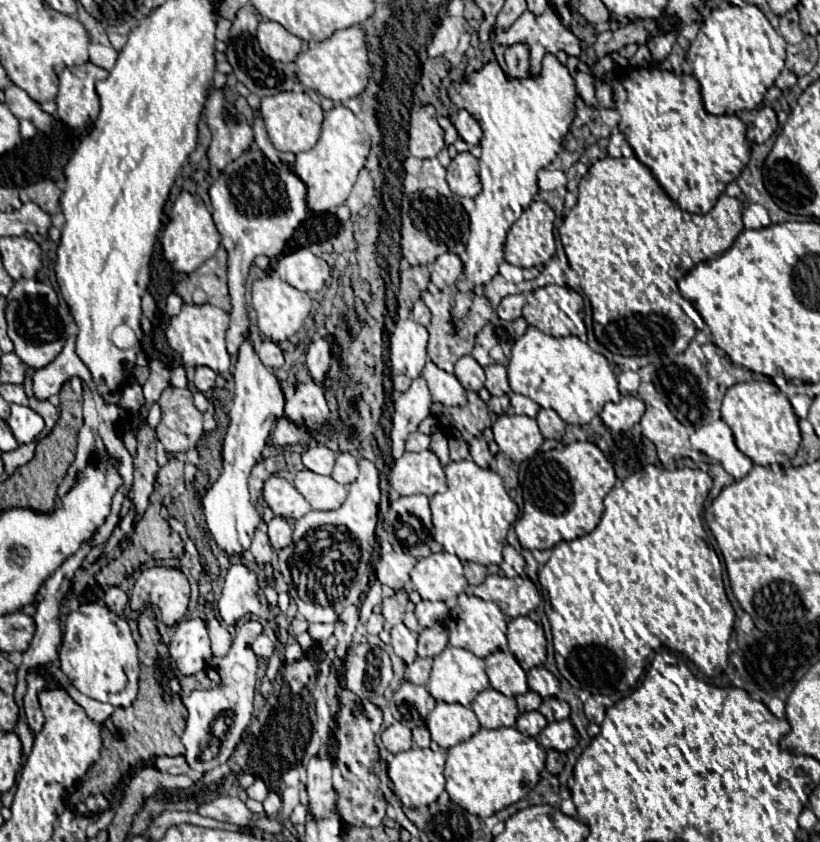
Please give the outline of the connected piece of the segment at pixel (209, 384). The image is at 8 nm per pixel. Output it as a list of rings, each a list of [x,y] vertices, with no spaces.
[[[197,367],[193,381],[195,381],[195,387],[201,393],[207,393],[207,391],[211,391],[215,387],[215,377],[217,377],[217,373],[213,369],[209,369],[209,367]]]

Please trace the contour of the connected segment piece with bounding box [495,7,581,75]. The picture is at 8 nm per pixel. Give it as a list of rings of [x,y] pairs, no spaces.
[[[547,7],[547,11],[543,15],[535,15],[531,11],[525,11],[513,25],[509,31],[501,33],[501,35],[495,35],[497,41],[501,45],[515,45],[515,43],[525,43],[529,47],[529,55],[531,55],[531,69],[529,73],[531,75],[539,75],[541,71],[541,61],[547,53],[553,53],[557,55],[559,51],[565,51],[567,55],[574,55],[576,57],[580,56],[581,47],[578,43],[581,43],[580,40],[571,32],[559,19],[555,7]]]

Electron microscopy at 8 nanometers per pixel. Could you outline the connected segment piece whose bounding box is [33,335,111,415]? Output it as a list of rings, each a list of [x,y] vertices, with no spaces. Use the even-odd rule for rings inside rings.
[[[71,335],[63,347],[63,351],[43,369],[37,369],[33,375],[33,389],[35,389],[35,397],[37,399],[49,399],[53,395],[57,395],[64,382],[72,377],[79,377],[89,385],[91,389],[93,401],[97,407],[97,411],[109,415],[109,405],[103,401],[103,397],[97,393],[97,387],[91,379],[89,369],[83,361],[79,359],[79,355],[75,353],[75,335]]]

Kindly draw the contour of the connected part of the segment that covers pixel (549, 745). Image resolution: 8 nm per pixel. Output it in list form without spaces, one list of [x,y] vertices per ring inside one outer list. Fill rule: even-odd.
[[[569,719],[565,721],[553,721],[549,723],[541,733],[539,733],[539,743],[545,747],[545,749],[555,749],[555,751],[569,751],[577,745],[579,741],[579,733],[577,729],[573,727],[573,723]]]

